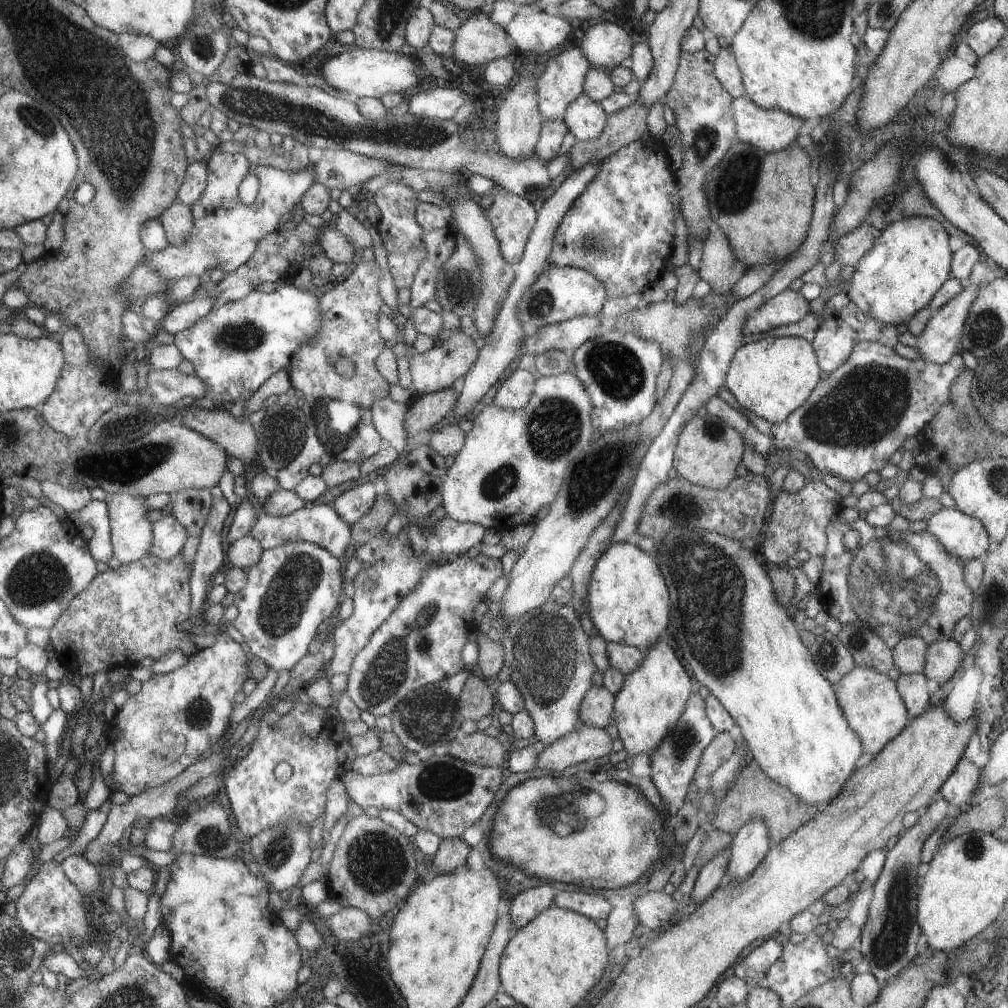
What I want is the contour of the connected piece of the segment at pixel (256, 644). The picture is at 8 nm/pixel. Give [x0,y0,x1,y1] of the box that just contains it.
[234,541,345,672]

